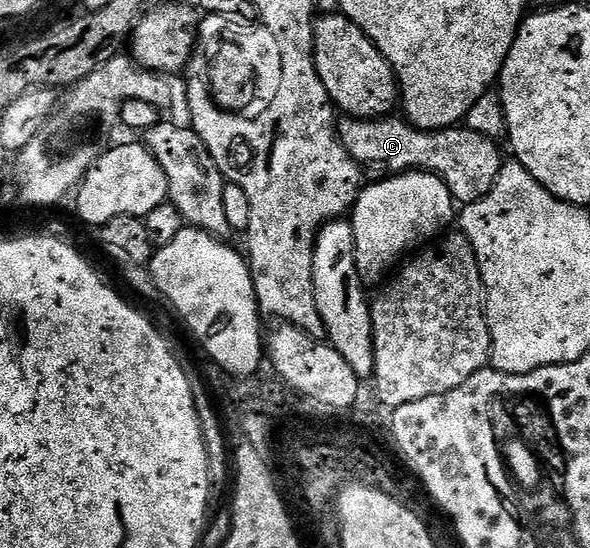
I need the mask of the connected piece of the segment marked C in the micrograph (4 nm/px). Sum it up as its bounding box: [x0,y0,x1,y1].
[338,118,505,205]

